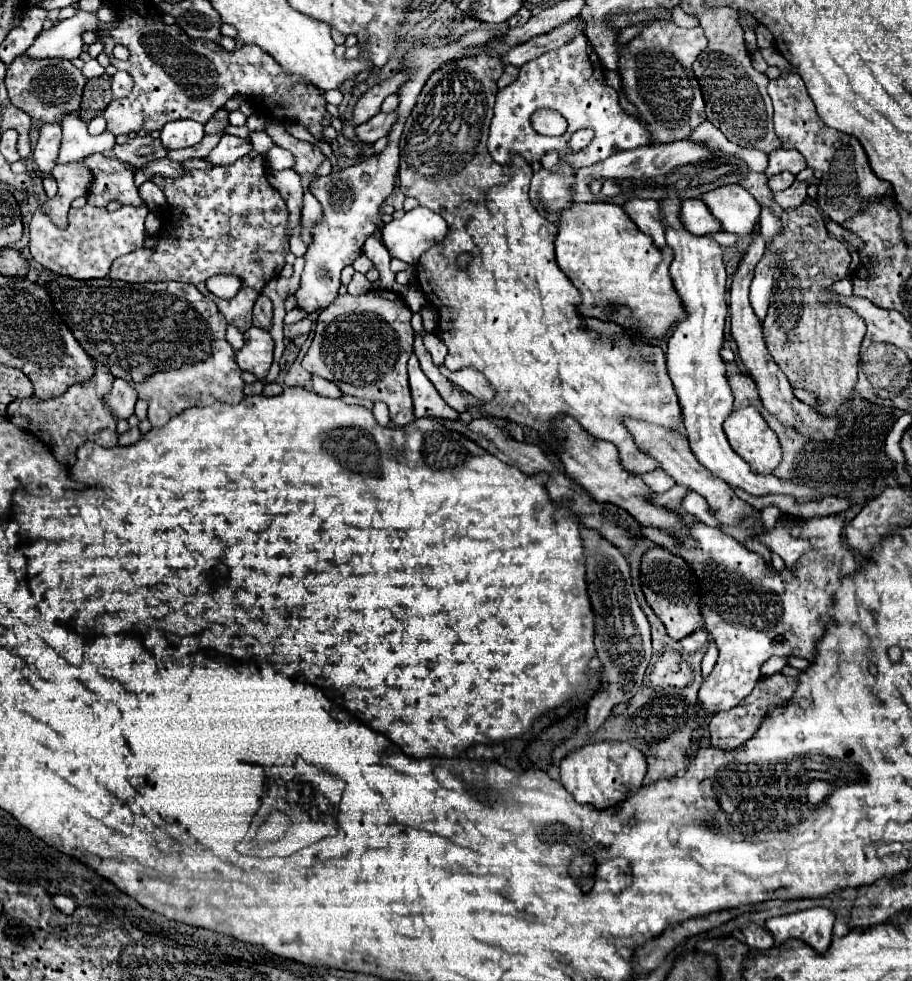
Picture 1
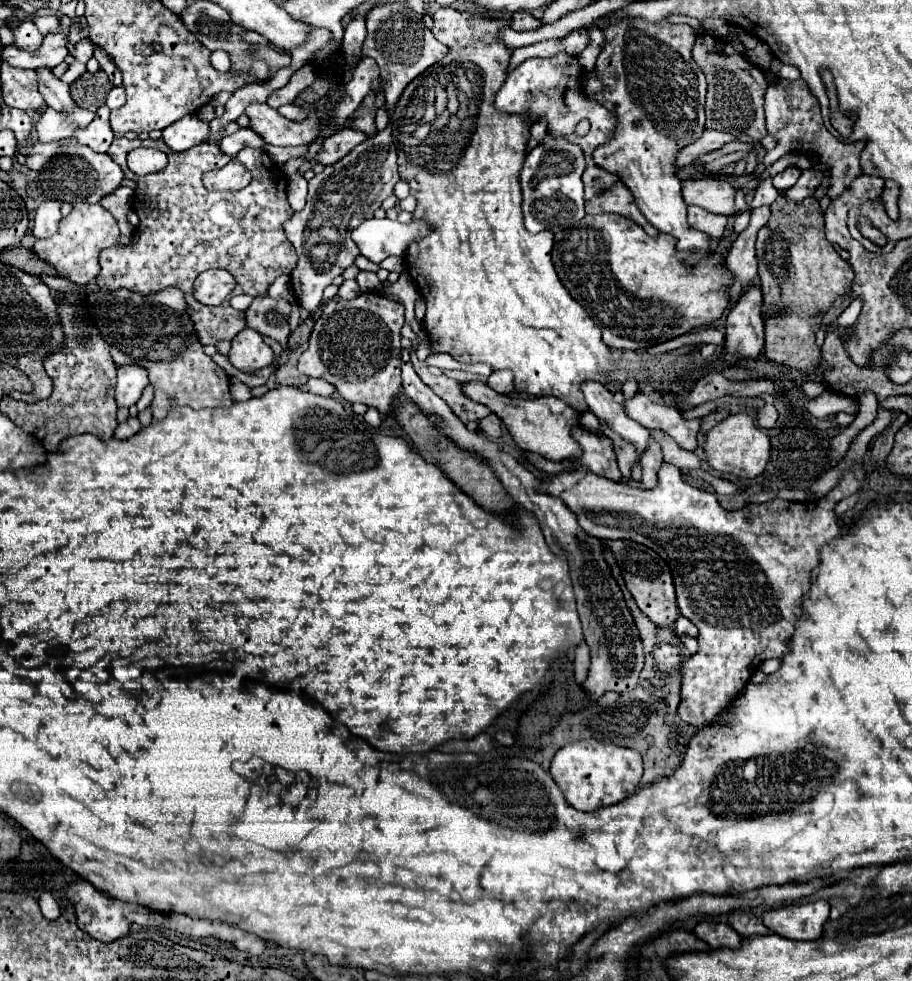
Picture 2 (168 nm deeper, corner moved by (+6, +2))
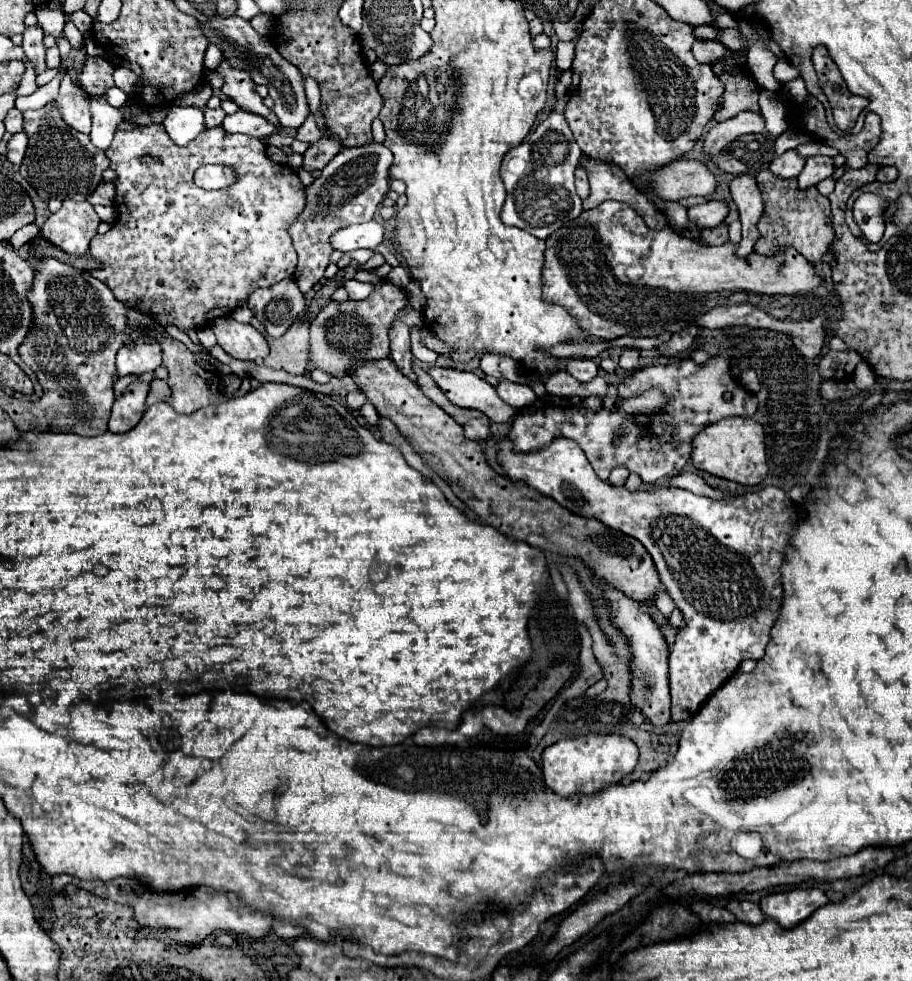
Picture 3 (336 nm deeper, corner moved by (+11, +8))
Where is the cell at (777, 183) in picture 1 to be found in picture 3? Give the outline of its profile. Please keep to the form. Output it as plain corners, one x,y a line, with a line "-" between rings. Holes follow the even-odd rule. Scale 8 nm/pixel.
791,149
791,151
785,151
783,155
779,155
779,157
769,165
769,169
771,169
775,175
783,177
783,179
791,179
791,177
797,177
797,175
801,173
805,161
807,161
805,157
801,157
795,149

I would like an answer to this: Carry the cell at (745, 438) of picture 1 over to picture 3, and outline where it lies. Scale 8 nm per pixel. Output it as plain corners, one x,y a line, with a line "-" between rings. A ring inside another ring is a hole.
729,417
717,423
707,425
701,433
697,433
691,441
691,461
697,469
729,479
741,485
759,485
767,477
767,457
765,457
765,437
763,427
753,419

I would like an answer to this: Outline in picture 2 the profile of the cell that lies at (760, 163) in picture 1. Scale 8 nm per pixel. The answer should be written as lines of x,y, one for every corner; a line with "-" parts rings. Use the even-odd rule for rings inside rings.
776,79
774,83
770,83
764,95
764,111
766,111
766,129
776,139
776,147
764,155
766,167
776,163
786,153
800,153
800,155
818,159
818,163
830,165
830,187
828,187
830,199
840,197
848,189
848,185
862,175
860,151
864,143
862,141
842,143
824,127
816,97
810,93
808,85
802,79
796,79
796,81

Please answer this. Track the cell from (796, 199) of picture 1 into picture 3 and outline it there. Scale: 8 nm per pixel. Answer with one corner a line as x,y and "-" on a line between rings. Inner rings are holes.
815,155
815,157
809,157
801,175
797,177
799,179
799,187
801,189
807,189
811,185
817,185
819,181
831,177
835,171
833,167
833,157
823,157
823,155

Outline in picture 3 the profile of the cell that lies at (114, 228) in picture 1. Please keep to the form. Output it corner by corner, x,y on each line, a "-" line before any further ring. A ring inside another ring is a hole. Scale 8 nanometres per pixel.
67,199
63,207
45,221
41,233
63,251
85,255
89,251
89,241
97,235
99,223
101,219
91,203

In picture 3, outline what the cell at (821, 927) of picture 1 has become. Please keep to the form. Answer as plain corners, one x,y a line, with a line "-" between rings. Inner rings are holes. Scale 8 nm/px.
813,887
813,889
789,889
781,893
771,893
761,899
761,911
767,917
773,917
781,923
781,927
795,927
805,921
815,909
827,905
827,895

